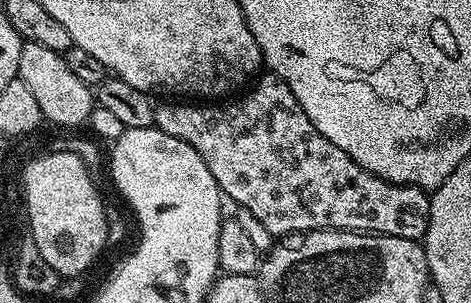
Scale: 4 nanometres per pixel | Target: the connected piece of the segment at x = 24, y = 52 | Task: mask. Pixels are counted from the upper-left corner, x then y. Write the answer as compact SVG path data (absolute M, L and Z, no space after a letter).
M25 41L19 53L17 78L22 79L31 88L37 98L42 120L54 123L57 127L77 127L88 124L89 114L95 106L94 88L88 87L75 73L71 73L64 54L55 49L46 49L43 45Z

